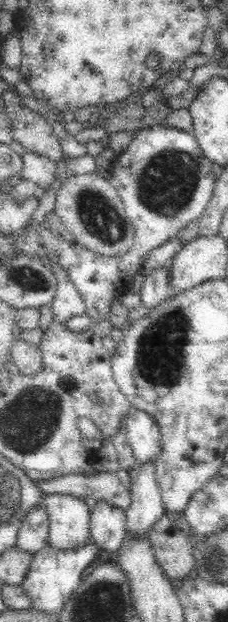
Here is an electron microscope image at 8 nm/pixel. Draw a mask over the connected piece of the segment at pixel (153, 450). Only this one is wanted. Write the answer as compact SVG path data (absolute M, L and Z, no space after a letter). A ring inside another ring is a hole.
M134 407L126 414L125 429L136 464L154 463L161 452L161 434L156 422L142 410Z

